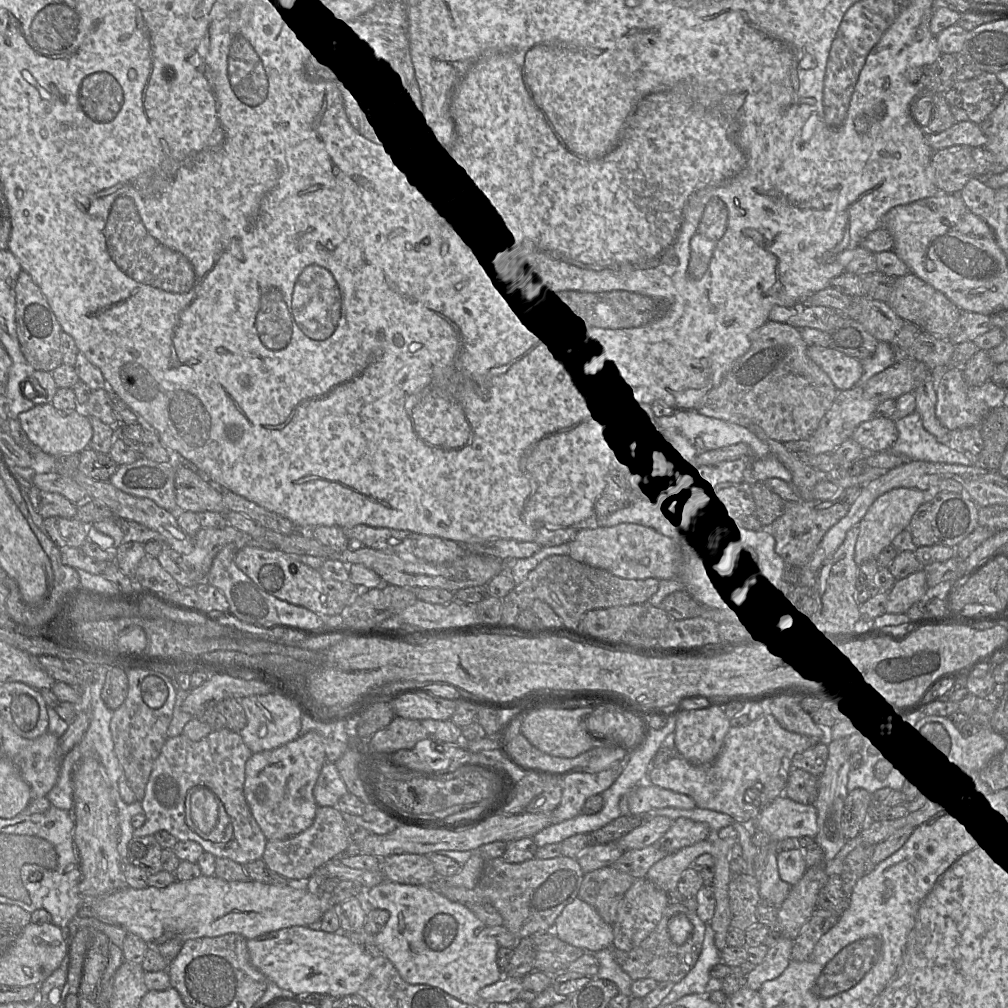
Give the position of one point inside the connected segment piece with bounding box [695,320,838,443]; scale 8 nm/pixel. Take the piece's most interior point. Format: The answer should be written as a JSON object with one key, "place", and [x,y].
{"place":[775,386]}

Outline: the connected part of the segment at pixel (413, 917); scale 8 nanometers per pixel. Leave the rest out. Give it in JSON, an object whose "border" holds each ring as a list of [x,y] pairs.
{"border":[[[385,880],[381,884],[365,890],[365,907],[367,909],[377,908],[389,912],[389,920],[387,921],[383,930],[375,935],[375,944],[381,955],[390,960],[401,978],[408,984],[428,985],[442,990],[462,1003],[480,1005],[482,1004],[482,1001],[479,996],[479,991],[485,986],[496,983],[503,977],[503,972],[499,969],[497,964],[497,952],[499,945],[496,939],[488,934],[488,927],[481,922],[470,909],[462,904],[448,900],[441,894],[433,891],[428,885],[405,885]]]}

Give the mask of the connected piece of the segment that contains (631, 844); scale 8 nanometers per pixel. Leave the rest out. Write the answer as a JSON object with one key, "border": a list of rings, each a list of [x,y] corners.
{"border":[[[656,816],[622,836],[616,843],[623,851],[645,848],[657,843],[672,823],[673,820],[666,816]]]}

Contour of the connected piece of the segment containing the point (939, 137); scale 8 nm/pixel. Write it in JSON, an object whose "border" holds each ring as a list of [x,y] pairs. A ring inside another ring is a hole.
{"border":[[[972,121],[956,122],[941,133],[927,135],[926,139],[933,152],[956,145],[965,145],[971,148],[985,147],[987,143],[981,126]]]}

